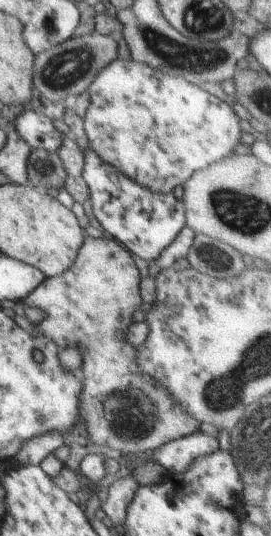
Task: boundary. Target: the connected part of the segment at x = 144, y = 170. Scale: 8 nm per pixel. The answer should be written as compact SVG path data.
M116 58L98 72L87 90L85 96L89 104L84 127L89 145L102 161L116 167L140 187L152 189L152 193L173 192L178 185L186 183L196 170L207 168L228 156L242 137L241 119L232 105L184 77L170 77L134 59Z

